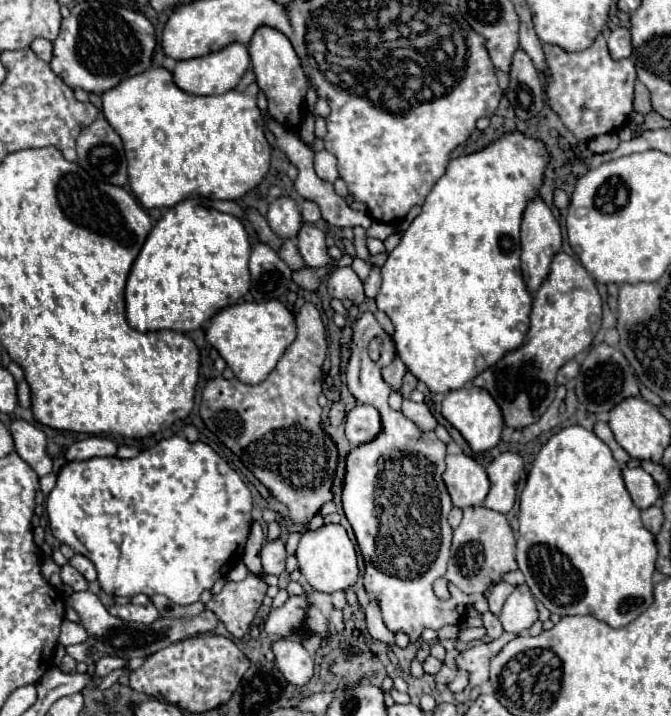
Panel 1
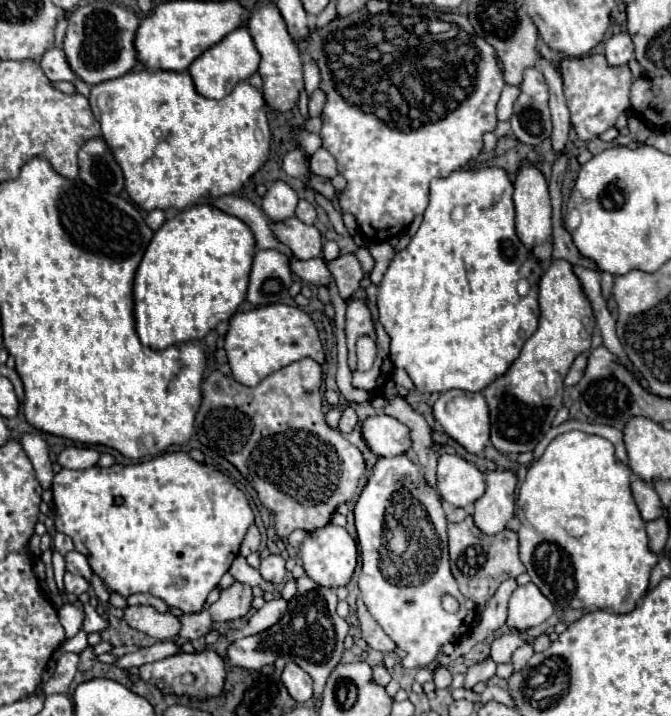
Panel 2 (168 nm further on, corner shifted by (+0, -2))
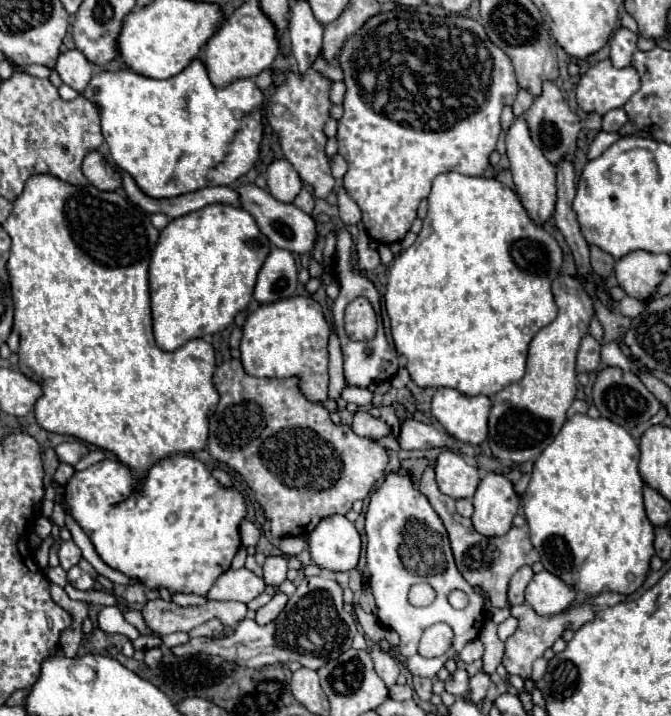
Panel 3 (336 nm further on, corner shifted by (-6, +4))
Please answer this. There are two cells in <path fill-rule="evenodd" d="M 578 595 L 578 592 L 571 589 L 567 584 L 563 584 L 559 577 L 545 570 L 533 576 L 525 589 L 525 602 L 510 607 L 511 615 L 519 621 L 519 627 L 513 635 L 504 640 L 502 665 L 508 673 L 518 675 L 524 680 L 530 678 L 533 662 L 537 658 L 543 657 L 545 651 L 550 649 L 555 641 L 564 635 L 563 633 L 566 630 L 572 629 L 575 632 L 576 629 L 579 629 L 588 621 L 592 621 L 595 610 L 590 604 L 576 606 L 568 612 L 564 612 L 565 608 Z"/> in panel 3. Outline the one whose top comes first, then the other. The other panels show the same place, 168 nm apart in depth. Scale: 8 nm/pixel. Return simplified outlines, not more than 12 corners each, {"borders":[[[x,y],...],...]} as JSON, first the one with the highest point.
{"borders":[[[541,571],[525,589],[539,616],[564,612],[578,592]],[[527,603],[510,607],[519,621],[504,640],[502,665],[532,675],[566,630],[592,621],[590,604],[539,616]]]}

